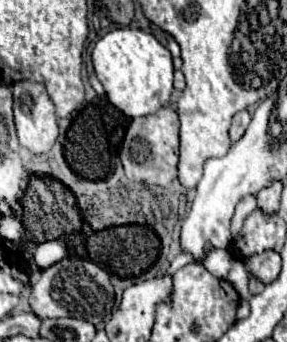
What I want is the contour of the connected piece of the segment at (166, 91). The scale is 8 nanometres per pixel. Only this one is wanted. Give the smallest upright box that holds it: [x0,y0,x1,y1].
[91,27,173,117]

